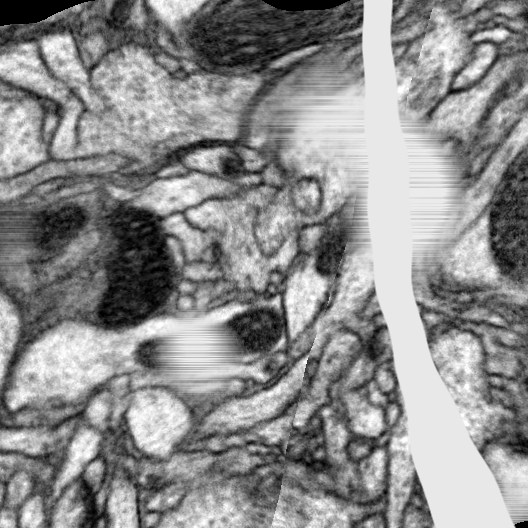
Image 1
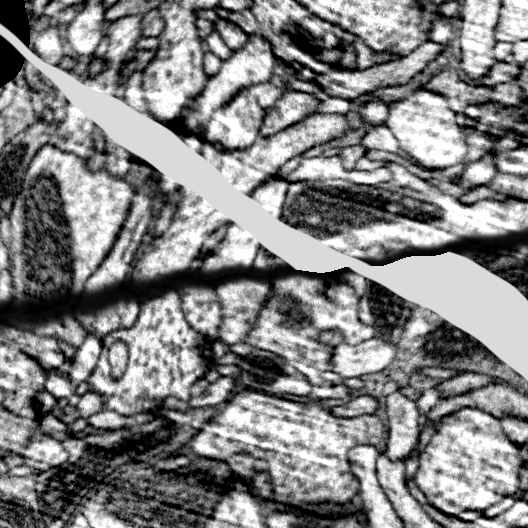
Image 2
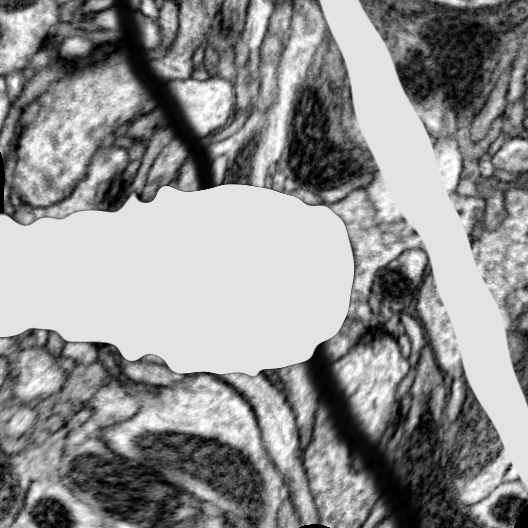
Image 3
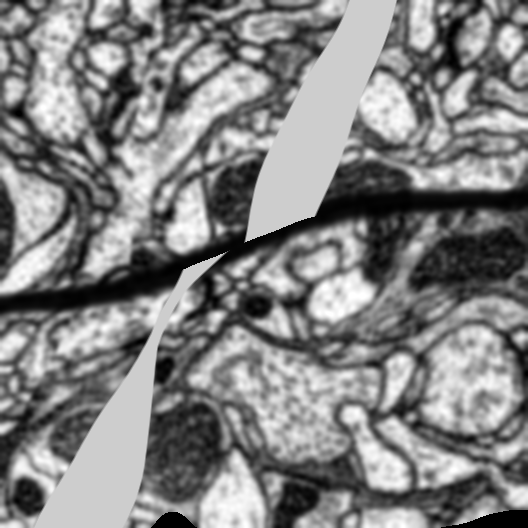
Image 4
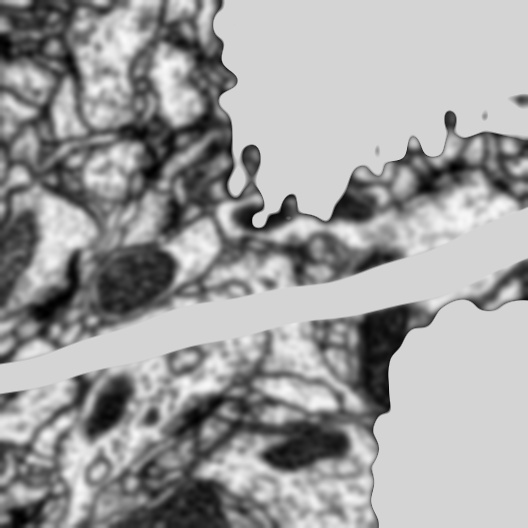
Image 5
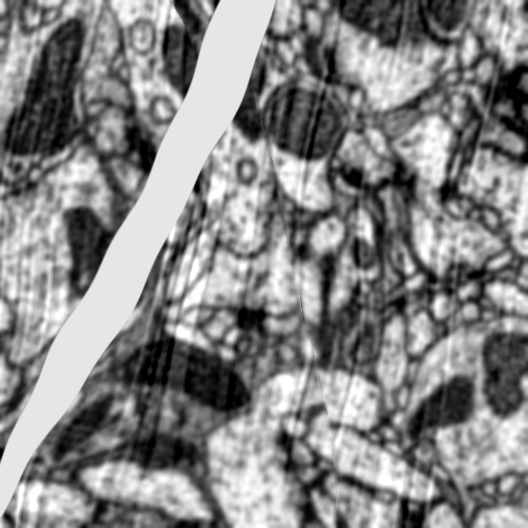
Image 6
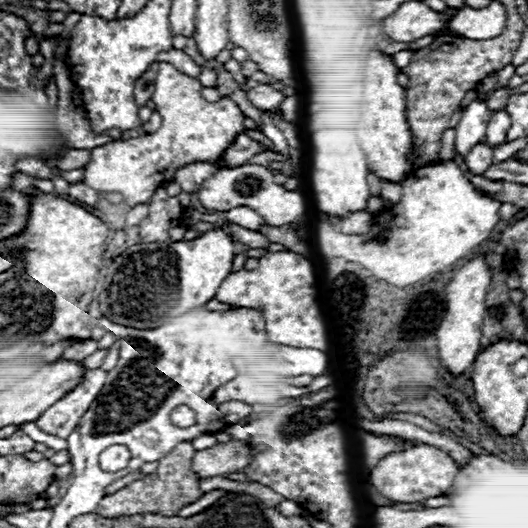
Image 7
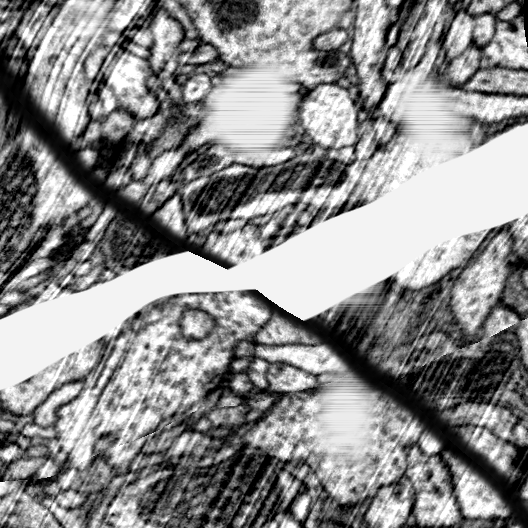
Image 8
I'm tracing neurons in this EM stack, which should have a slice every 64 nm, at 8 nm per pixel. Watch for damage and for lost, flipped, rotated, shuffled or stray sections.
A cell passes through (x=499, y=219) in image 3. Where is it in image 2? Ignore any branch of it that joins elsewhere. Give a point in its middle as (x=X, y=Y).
(x=365, y=405)

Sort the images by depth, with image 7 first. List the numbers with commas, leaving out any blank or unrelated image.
7, 6, 5, 8, 1, 4, 2, 3

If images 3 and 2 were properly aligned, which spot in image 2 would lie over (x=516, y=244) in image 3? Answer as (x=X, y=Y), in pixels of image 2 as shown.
(x=307, y=439)

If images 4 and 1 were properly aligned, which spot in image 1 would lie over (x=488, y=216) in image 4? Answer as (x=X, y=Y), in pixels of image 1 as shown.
(x=21, y=284)

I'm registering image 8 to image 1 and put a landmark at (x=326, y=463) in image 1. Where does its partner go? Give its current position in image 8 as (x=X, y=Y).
(x=180, y=36)

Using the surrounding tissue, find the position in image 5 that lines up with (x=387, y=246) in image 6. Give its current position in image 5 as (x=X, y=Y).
(x=215, y=162)

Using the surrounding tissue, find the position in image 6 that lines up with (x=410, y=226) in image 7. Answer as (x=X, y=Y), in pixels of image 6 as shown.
(x=262, y=468)

